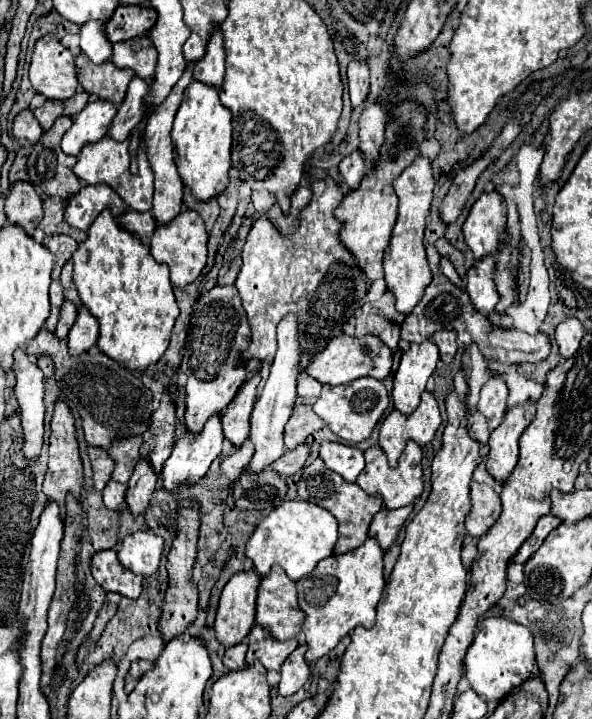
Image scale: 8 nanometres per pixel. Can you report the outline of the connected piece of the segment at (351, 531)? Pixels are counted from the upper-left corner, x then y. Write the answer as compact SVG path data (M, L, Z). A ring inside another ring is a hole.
M316 458L308 466L304 466L302 478L298 482L298 496L306 502L312 502L312 504L326 508L328 512L332 512L336 516L336 520L338 520L338 540L336 540L336 546L334 546L334 554L344 554L344 552L350 552L350 550L358 548L360 544L364 544L366 538L368 538L368 526L370 526L374 514L384 504L380 500L380 496L370 496L358 484L344 482L344 478L340 478L340 474L328 470L320 458Z

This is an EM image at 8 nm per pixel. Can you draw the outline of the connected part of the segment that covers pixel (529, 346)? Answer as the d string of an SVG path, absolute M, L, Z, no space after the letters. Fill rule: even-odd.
M426 246L426 258L432 270L432 282L426 288L422 300L416 304L416 308L408 314L406 322L402 324L402 340L412 344L426 342L434 332L438 330L454 330L462 344L470 346L472 342L478 344L486 360L502 362L502 364L524 364L524 362L542 362L550 354L550 338L542 332L530 336L520 330L504 330L498 326L492 326L488 318L484 318L480 312L474 310L470 298L466 292L458 290L442 272L440 272L440 254L434 246Z

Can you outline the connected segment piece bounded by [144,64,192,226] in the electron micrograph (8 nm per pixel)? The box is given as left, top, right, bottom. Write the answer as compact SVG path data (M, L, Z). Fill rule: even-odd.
M188 64L186 72L182 74L182 78L178 80L178 84L172 88L170 96L166 98L166 102L156 108L146 124L144 130L144 144L146 144L146 154L148 154L148 162L152 166L152 174L154 174L154 200L152 200L152 216L156 220L158 226L164 226L168 222L172 222L180 212L182 212L182 194L184 194L184 186L180 182L180 176L176 172L176 162L174 162L174 146L170 142L170 130L172 130L172 122L176 116L176 110L182 102L182 94L186 90L186 86L192 82L192 64Z

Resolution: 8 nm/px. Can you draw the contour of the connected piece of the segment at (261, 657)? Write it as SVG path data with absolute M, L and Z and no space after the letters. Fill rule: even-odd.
M254 626L248 634L248 652L246 652L246 664L260 662L266 670L280 670L284 660L296 650L298 640L290 638L286 642L278 642L270 638L268 630L262 626Z

